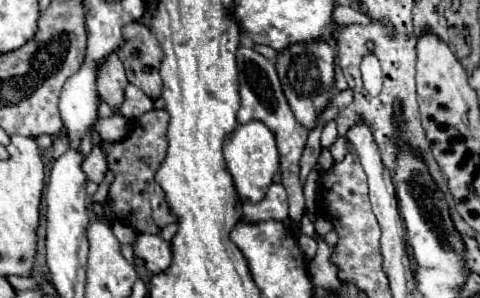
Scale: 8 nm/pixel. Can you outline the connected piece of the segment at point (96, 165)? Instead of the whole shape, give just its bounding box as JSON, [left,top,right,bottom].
[83,147,107,183]

